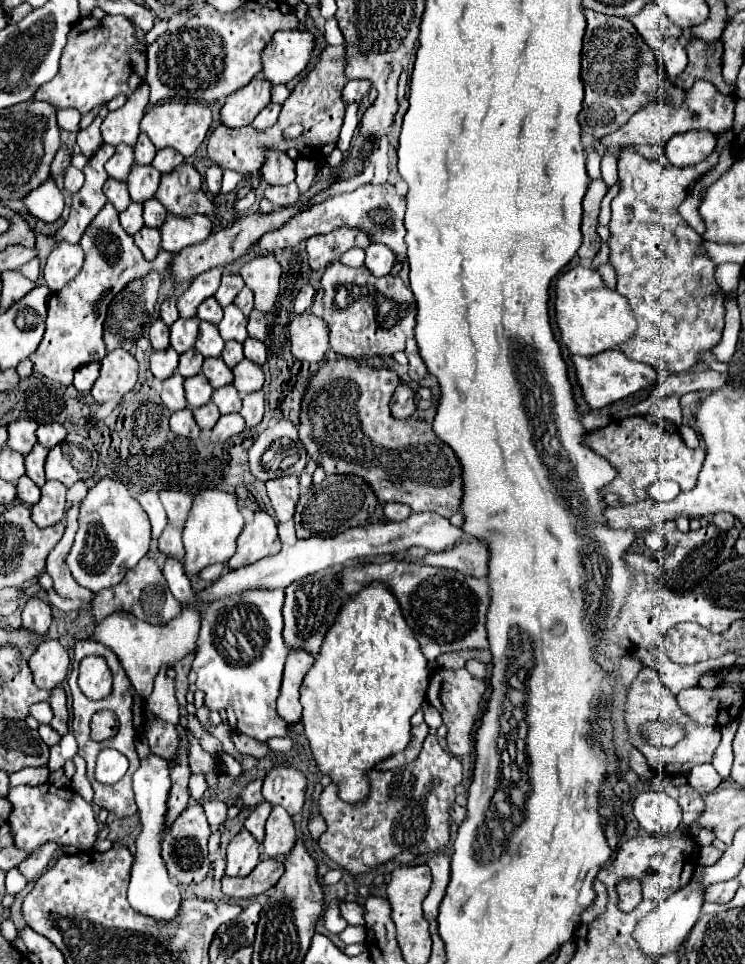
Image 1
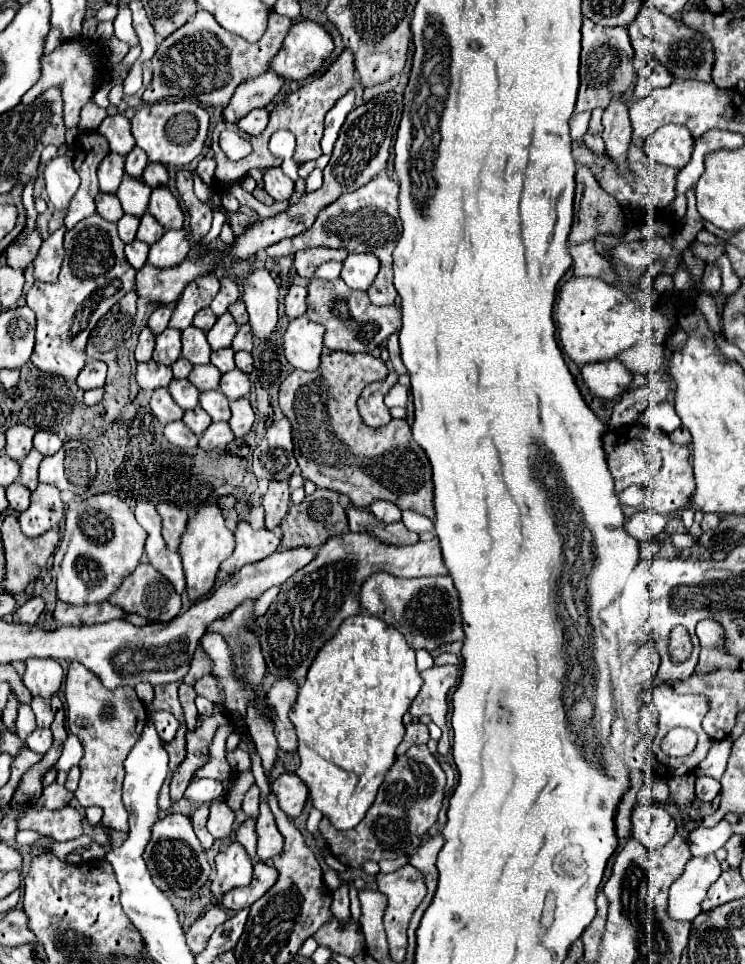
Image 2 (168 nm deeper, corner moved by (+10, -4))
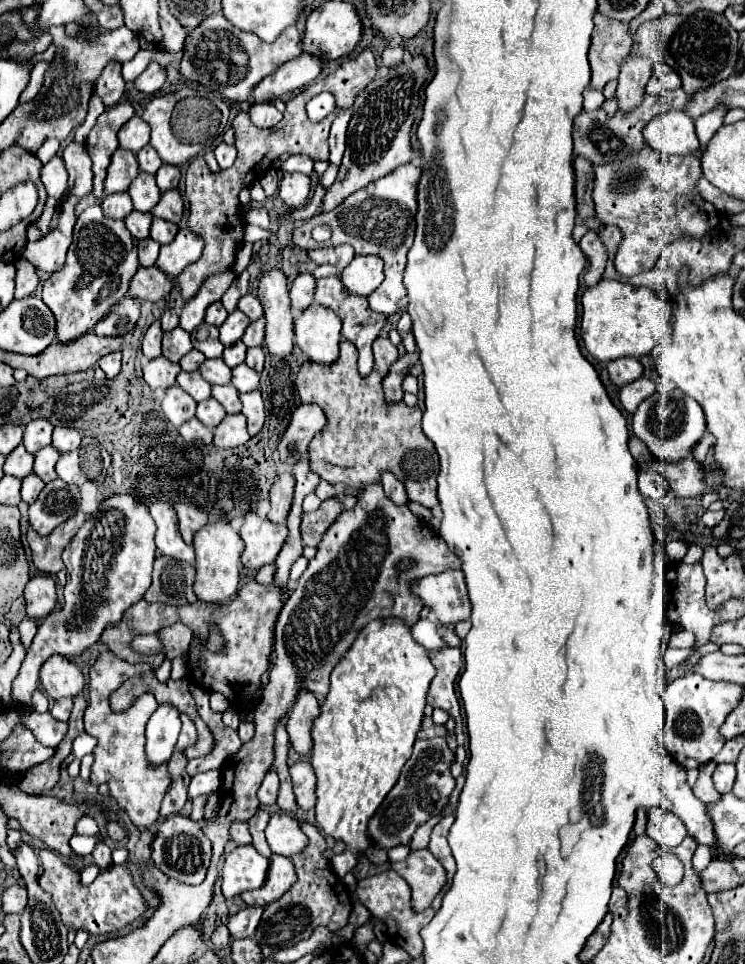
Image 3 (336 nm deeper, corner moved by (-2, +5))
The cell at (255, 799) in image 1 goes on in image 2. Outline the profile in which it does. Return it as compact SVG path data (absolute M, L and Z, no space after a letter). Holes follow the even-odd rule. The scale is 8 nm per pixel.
M254 784L254 786L250 786L250 790L248 790L246 796L244 796L242 810L244 810L246 816L258 818L258 806L260 806L260 788Z

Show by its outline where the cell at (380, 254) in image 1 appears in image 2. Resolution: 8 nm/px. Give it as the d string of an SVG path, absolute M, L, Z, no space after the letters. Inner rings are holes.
M350 254L344 260L340 278L352 290L366 292L372 286L374 278L378 274L378 268L380 268L380 262L376 260L376 256L370 256L370 254Z

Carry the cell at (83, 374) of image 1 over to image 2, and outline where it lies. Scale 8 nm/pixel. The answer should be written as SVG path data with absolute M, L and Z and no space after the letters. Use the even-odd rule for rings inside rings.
M88 360L86 366L82 368L82 372L78 374L76 384L82 390L104 386L106 384L106 364L100 362L100 360Z

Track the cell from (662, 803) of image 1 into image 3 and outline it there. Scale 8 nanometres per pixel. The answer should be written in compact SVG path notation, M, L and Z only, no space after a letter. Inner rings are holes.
M652 807L648 809L646 835L654 839L662 849L672 849L684 841L688 831L686 825L674 813L660 807Z

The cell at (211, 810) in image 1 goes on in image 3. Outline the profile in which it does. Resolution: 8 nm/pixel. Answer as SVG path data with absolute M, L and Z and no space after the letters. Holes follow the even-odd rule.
M232 821L232 829L230 829L230 837L238 843L238 845L248 845L252 841L250 833L248 833L248 825L244 821Z

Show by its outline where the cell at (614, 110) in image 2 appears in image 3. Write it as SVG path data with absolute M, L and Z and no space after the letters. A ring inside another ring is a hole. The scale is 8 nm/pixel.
M630 55L628 61L622 63L622 71L618 77L618 89L616 89L616 99L618 99L618 109L622 113L632 113L636 105L644 99L644 87L650 79L652 73L652 61L646 57Z

